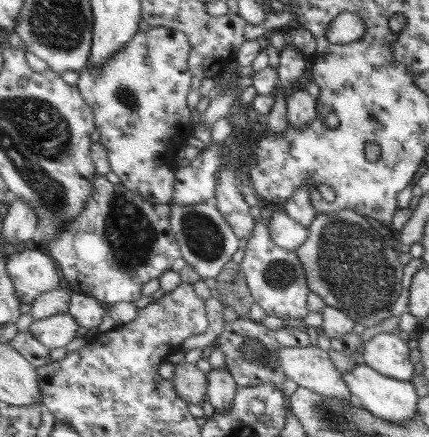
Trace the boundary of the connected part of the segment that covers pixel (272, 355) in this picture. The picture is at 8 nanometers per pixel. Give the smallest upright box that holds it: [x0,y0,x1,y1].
[217,318,312,390]

